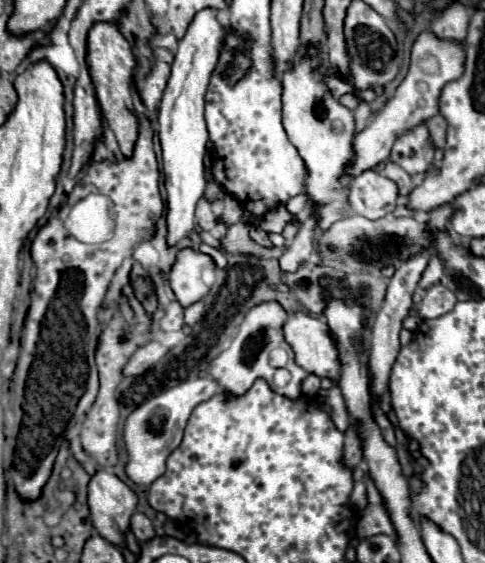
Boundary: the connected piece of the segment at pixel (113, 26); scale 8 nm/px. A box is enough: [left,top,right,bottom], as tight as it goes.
[87,23,137,157]

